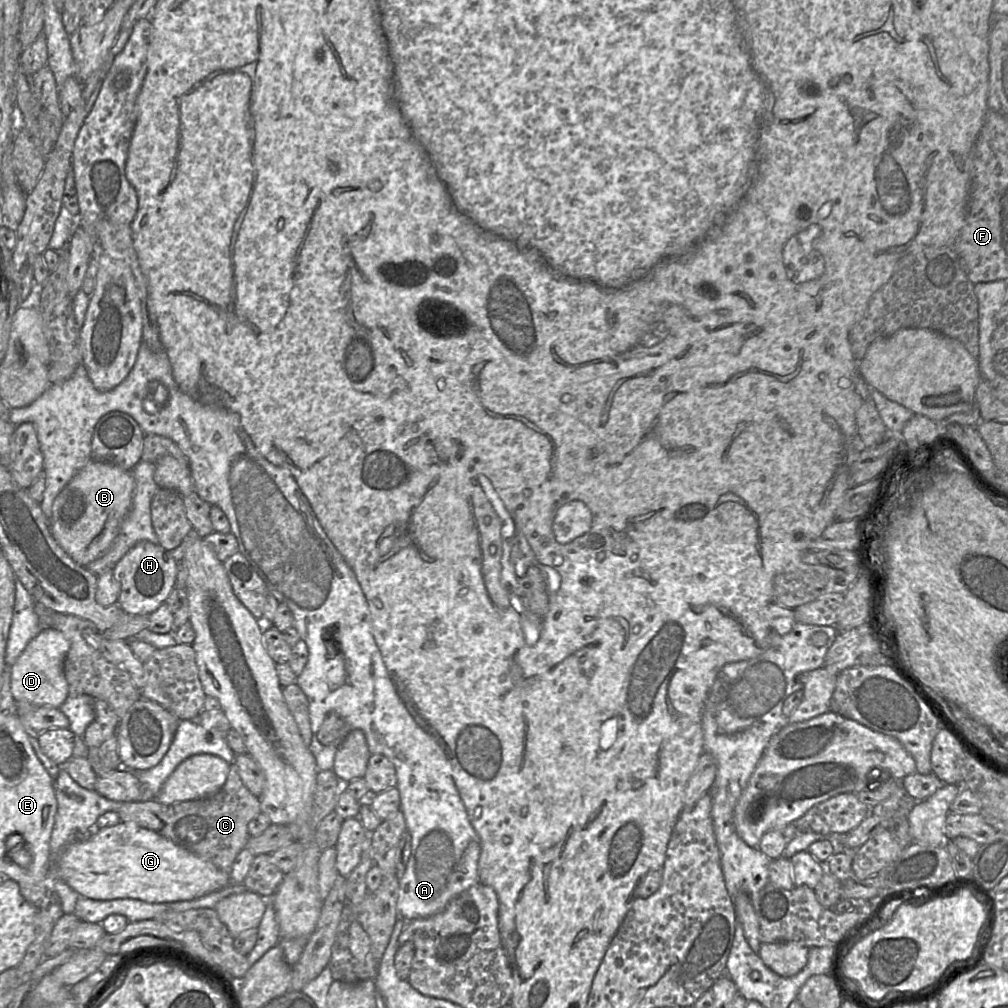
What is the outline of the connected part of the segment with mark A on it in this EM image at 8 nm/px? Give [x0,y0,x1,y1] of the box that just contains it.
[8,341,481,921]

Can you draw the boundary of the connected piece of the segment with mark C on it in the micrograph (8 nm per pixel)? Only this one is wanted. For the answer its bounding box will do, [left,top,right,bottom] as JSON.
[117,763,261,874]

